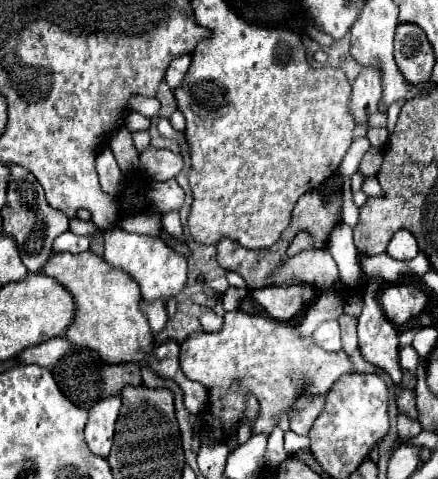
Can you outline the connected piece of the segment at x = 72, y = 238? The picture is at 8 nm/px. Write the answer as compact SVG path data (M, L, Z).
M65 232L65 234L61 234L61 236L55 240L55 244L53 244L53 254L59 254L59 252L69 252L69 254L85 252L85 250L89 250L91 238L93 238L93 236L77 236L77 234Z

